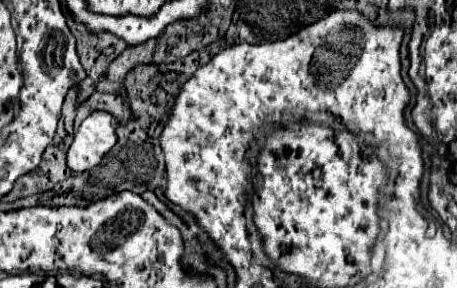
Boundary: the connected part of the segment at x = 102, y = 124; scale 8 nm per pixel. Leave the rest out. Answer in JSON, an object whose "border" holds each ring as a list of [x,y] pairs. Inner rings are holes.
{"border":[[[93,111],[75,131],[75,139],[67,151],[67,167],[73,173],[91,171],[115,143],[113,117],[105,111]]]}

